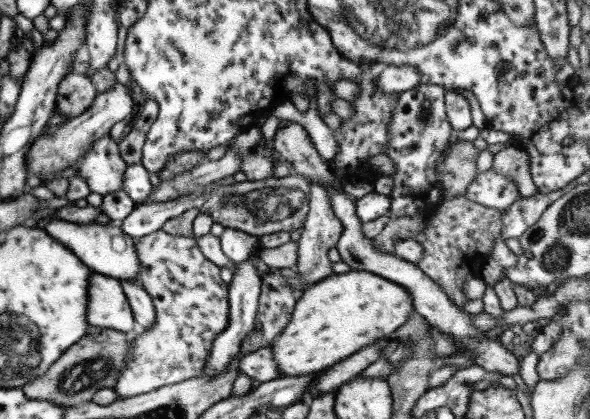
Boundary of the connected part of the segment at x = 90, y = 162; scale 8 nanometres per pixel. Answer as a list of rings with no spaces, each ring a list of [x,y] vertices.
[[[109,134],[93,142],[73,167],[77,170],[76,176],[87,183],[91,193],[103,195],[121,190],[126,164],[119,156],[118,144],[111,140]]]

